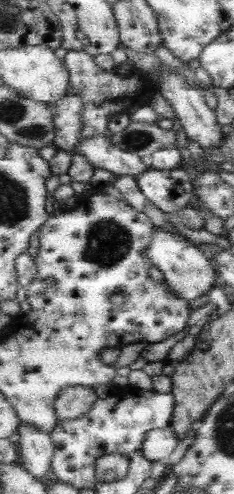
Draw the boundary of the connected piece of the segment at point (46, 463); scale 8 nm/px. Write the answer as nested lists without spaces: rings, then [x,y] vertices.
[[[21,422],[18,432],[18,463],[37,478],[48,475],[54,469],[52,462],[56,446],[51,434],[40,431],[37,425],[24,422]]]

